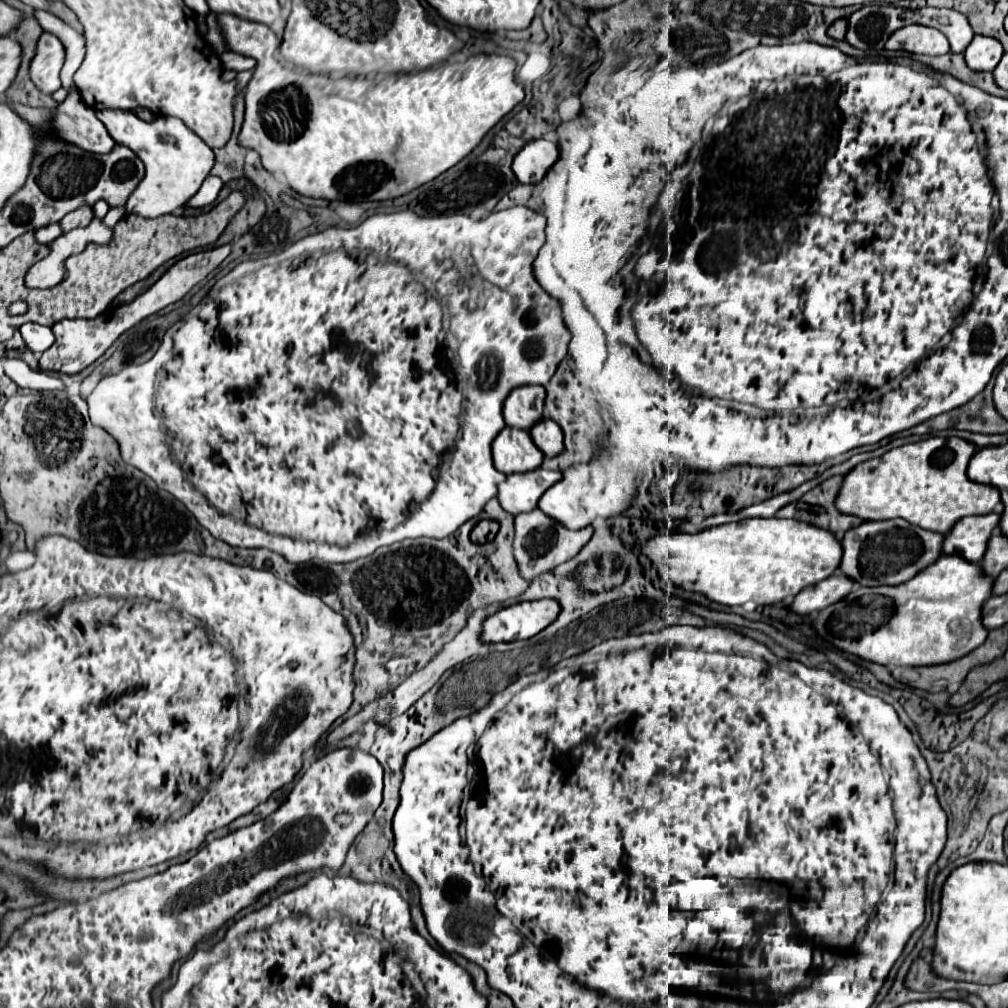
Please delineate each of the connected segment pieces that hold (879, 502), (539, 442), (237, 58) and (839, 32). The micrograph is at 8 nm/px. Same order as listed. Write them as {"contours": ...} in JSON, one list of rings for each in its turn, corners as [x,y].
{"contours":[[[[930,437],[910,445],[890,449],[882,457],[856,465],[838,493],[838,509],[846,515],[868,519],[902,517],[930,531],[948,533],[966,515],[986,515],[1002,501],[992,485],[976,483],[968,477],[968,461],[976,445],[962,437]]],[[[544,417],[542,421],[538,421],[532,429],[530,429],[532,441],[536,443],[536,447],[548,455],[554,457],[554,453],[562,451],[562,441],[564,441],[564,433],[560,429],[558,423],[554,423],[550,417]]],[[[232,51],[220,55],[220,61],[222,61],[224,69],[232,69],[232,71],[246,71],[246,69],[254,69],[256,67],[254,59],[238,55],[238,53],[232,53]]],[[[838,19],[838,21],[834,21],[834,23],[830,25],[828,35],[830,35],[832,39],[844,39],[844,37],[846,37],[846,31],[848,31],[848,19]]]]}

